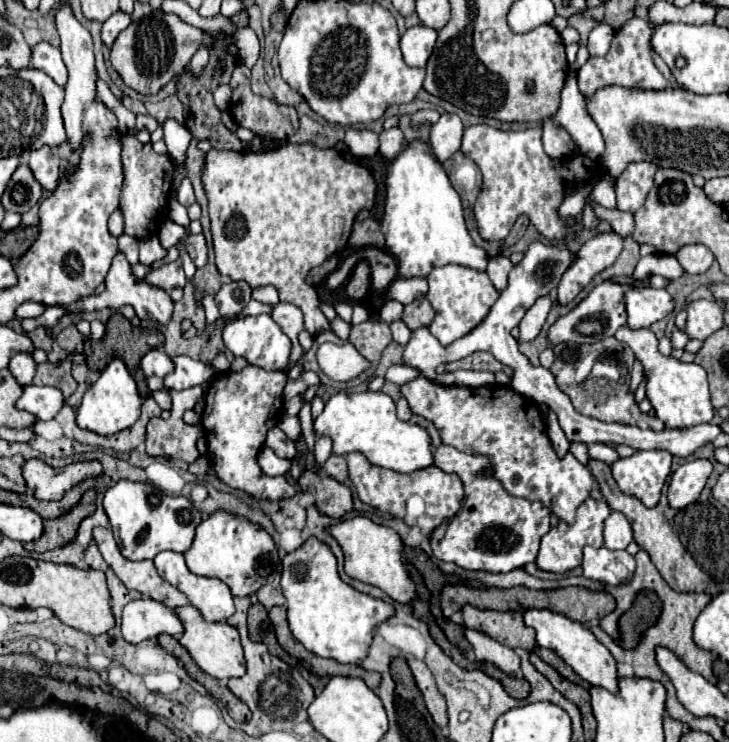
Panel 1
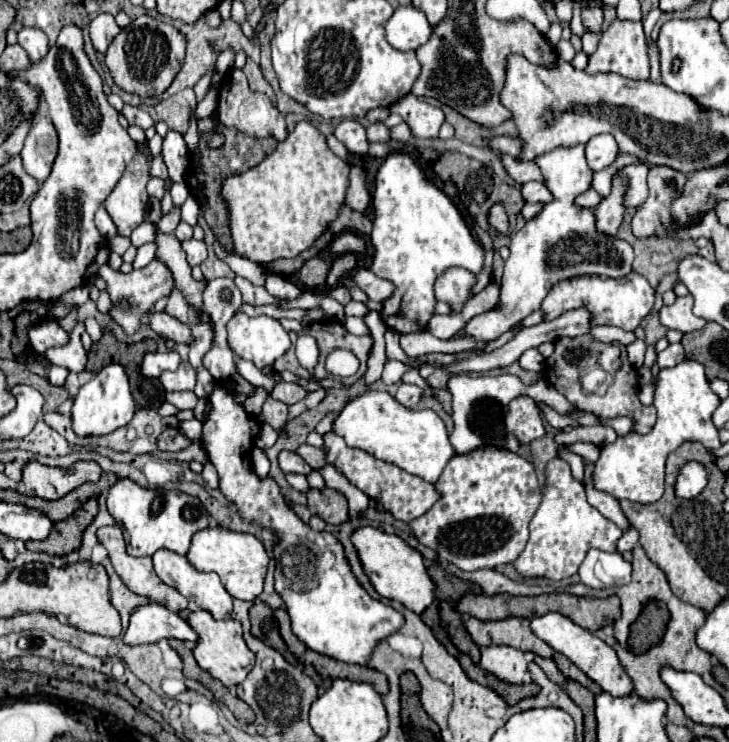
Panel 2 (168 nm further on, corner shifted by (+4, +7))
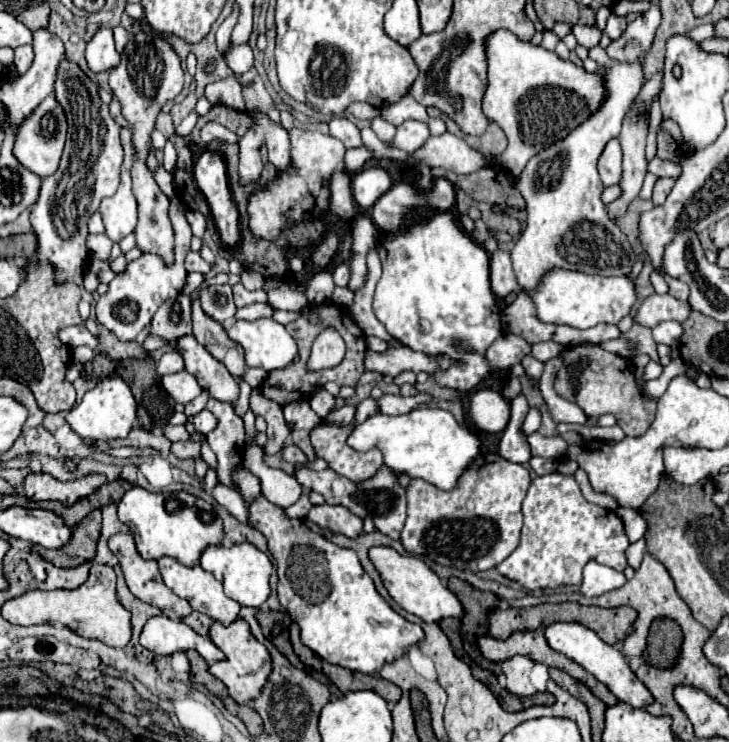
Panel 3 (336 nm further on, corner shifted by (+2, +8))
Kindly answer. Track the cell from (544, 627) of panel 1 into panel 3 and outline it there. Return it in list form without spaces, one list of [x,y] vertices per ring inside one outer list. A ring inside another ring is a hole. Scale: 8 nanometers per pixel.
[[[552,623],[550,627],[544,629],[544,635],[546,635],[546,641],[552,649],[556,649],[558,653],[566,655],[568,659],[576,661],[580,667],[584,667],[588,673],[592,673],[598,681],[602,681],[620,701],[632,705],[632,707],[646,707],[648,703],[652,703],[652,693],[644,687],[642,681],[638,681],[638,677],[632,673],[632,669],[628,667],[624,655],[604,643],[592,629],[580,625],[580,623]]]

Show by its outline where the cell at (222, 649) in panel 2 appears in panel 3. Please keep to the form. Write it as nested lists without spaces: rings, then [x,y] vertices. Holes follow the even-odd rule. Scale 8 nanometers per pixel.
[[[236,619],[228,627],[214,621],[210,625],[210,639],[226,655],[224,661],[218,661],[218,663],[210,665],[210,673],[214,677],[218,677],[228,687],[230,697],[236,703],[250,703],[254,697],[258,697],[258,693],[260,693],[268,673],[270,673],[270,653],[268,653],[268,649],[254,639],[254,635],[250,633],[250,627],[244,619]]]

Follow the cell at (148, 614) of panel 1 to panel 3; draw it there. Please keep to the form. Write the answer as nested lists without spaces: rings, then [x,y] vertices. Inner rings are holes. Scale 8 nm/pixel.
[[[154,615],[146,621],[140,633],[140,645],[156,655],[172,655],[174,651],[194,649],[208,663],[224,659],[224,653],[210,641],[210,637],[198,635],[184,621],[174,621],[166,615]]]

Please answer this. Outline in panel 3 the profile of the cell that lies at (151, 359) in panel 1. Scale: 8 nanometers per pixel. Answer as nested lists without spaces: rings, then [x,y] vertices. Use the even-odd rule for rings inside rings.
[[[168,349],[164,355],[162,355],[162,359],[156,363],[156,371],[158,371],[158,375],[162,377],[162,375],[168,375],[168,373],[178,373],[178,371],[182,371],[184,369],[184,359],[182,359],[182,355],[178,353],[178,351],[174,351],[174,349]]]

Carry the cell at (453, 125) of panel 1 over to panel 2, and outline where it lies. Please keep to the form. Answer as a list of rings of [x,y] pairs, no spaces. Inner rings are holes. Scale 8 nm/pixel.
[[[412,94],[392,104],[390,112],[396,112],[404,118],[414,138],[436,138],[444,122],[444,112],[440,108],[434,108]]]

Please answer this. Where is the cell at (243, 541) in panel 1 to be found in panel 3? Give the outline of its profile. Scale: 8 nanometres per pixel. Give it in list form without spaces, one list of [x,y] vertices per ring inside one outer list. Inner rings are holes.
[[[238,543],[238,545],[210,545],[204,549],[202,557],[200,557],[200,567],[210,571],[216,579],[220,579],[224,583],[224,593],[238,601],[240,605],[246,607],[260,607],[268,595],[270,595],[270,573],[272,573],[272,563],[268,559],[266,553],[262,553],[258,547],[254,547],[252,543]]]

